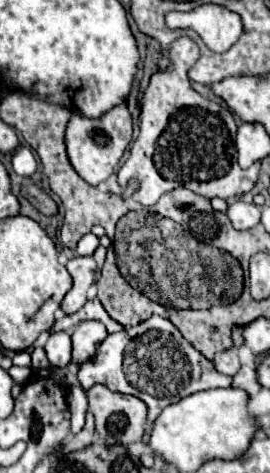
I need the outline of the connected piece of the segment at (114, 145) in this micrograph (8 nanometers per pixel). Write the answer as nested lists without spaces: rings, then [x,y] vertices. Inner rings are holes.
[[[126,103],[112,107],[110,111],[106,111],[106,115],[100,115],[98,119],[86,119],[82,113],[72,111],[64,135],[66,153],[74,171],[90,185],[98,185],[114,173],[114,167],[118,165],[122,153],[126,151],[130,139],[132,139],[132,117]]]

